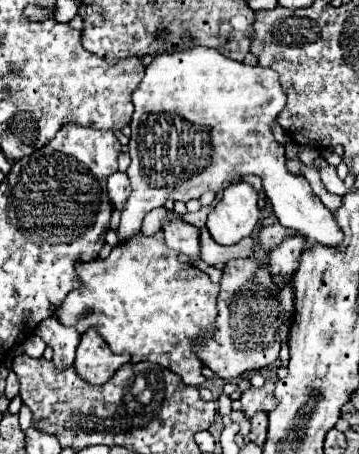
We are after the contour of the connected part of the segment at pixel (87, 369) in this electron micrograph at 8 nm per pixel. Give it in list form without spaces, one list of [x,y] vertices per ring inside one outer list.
[[[90,328],[80,338],[74,368],[86,382],[104,384],[126,362],[130,362],[128,354],[114,354],[102,340],[102,336],[94,328]]]

